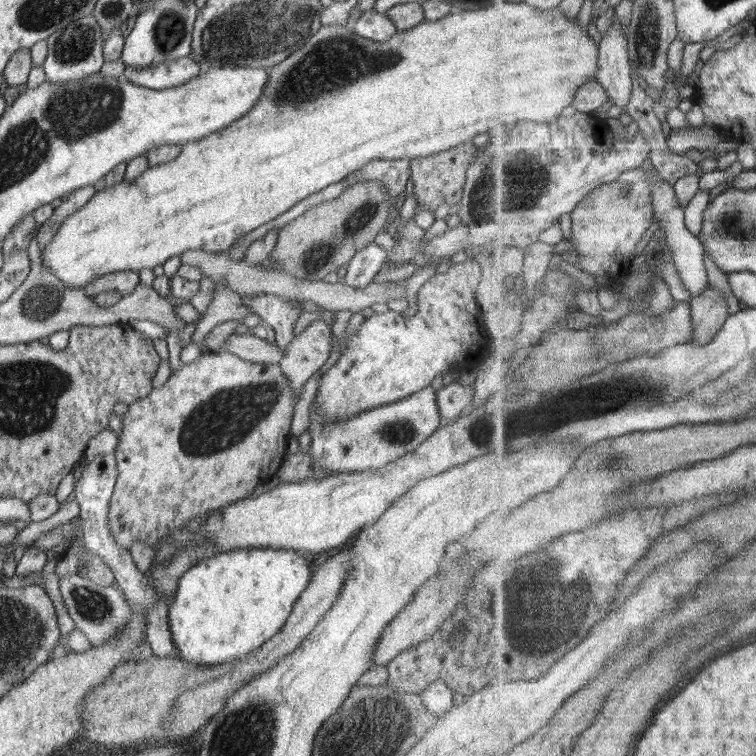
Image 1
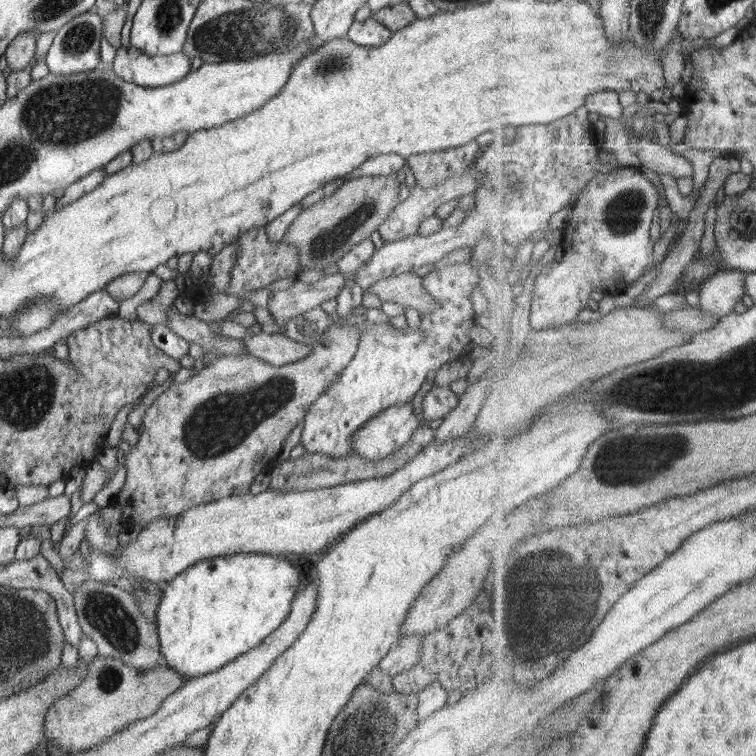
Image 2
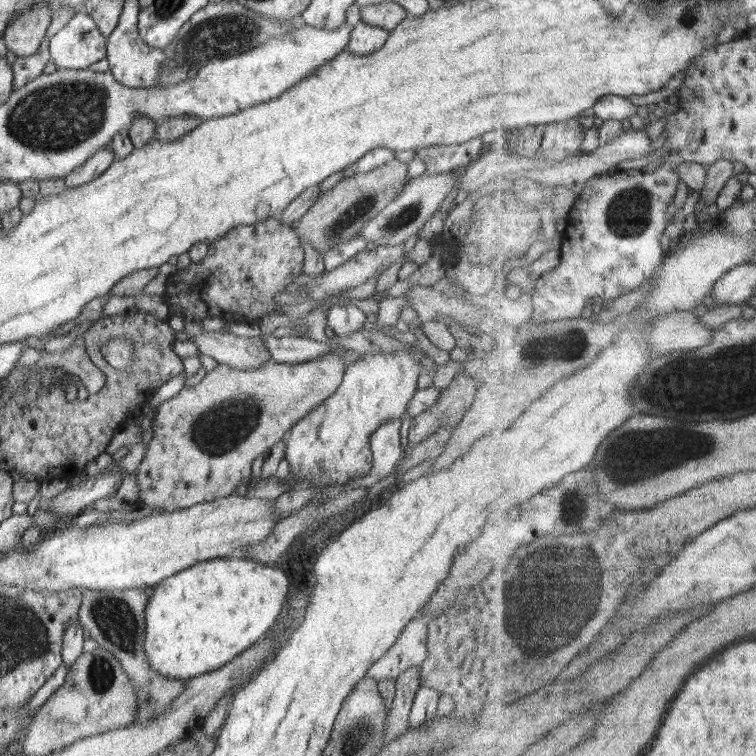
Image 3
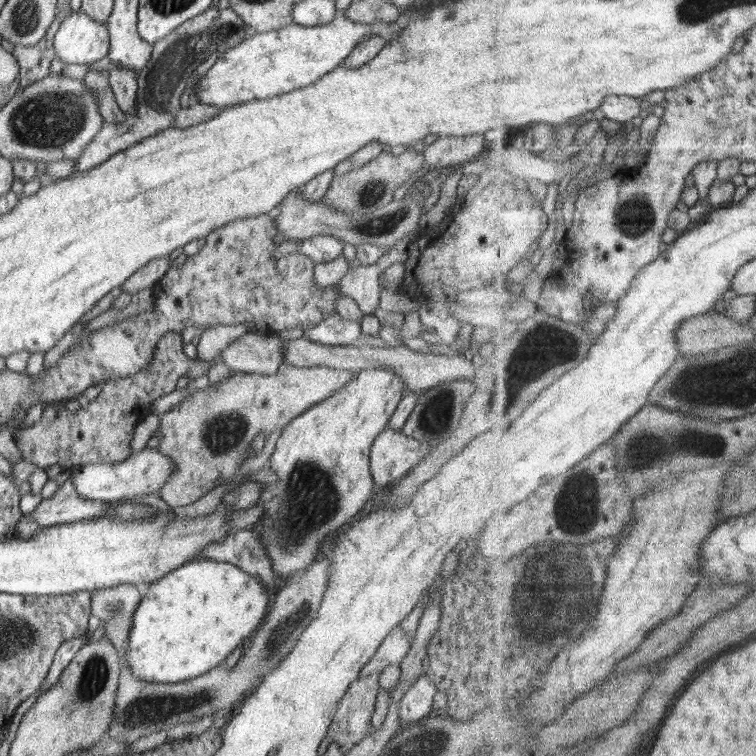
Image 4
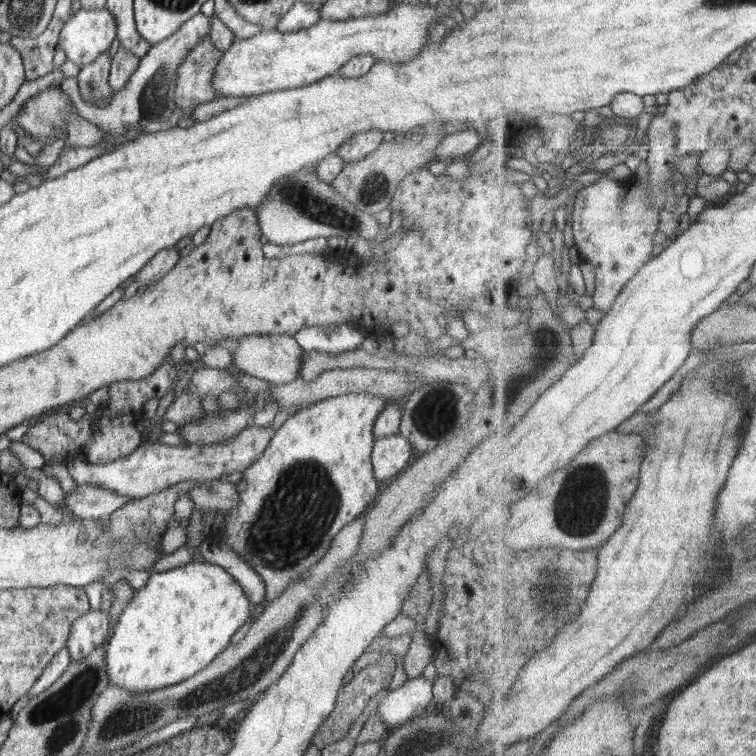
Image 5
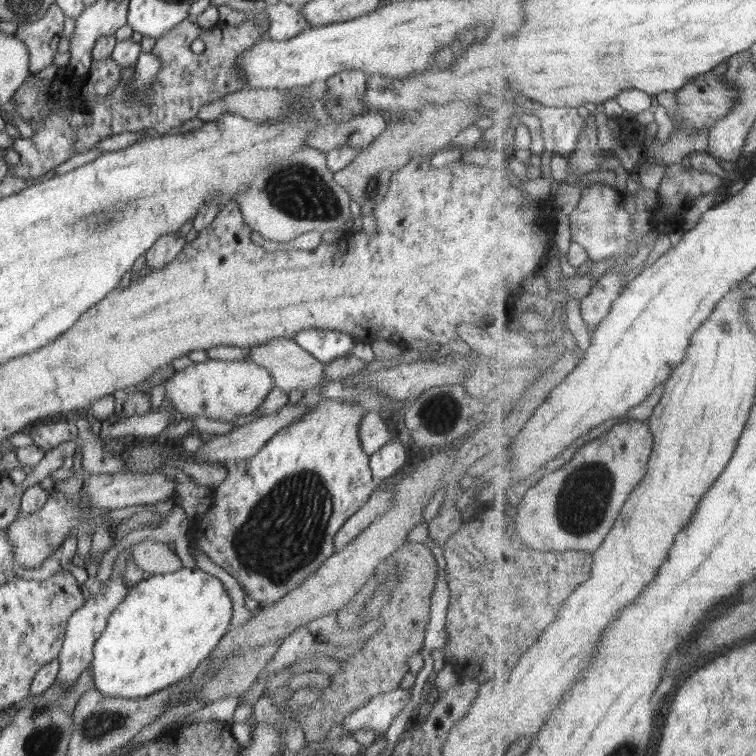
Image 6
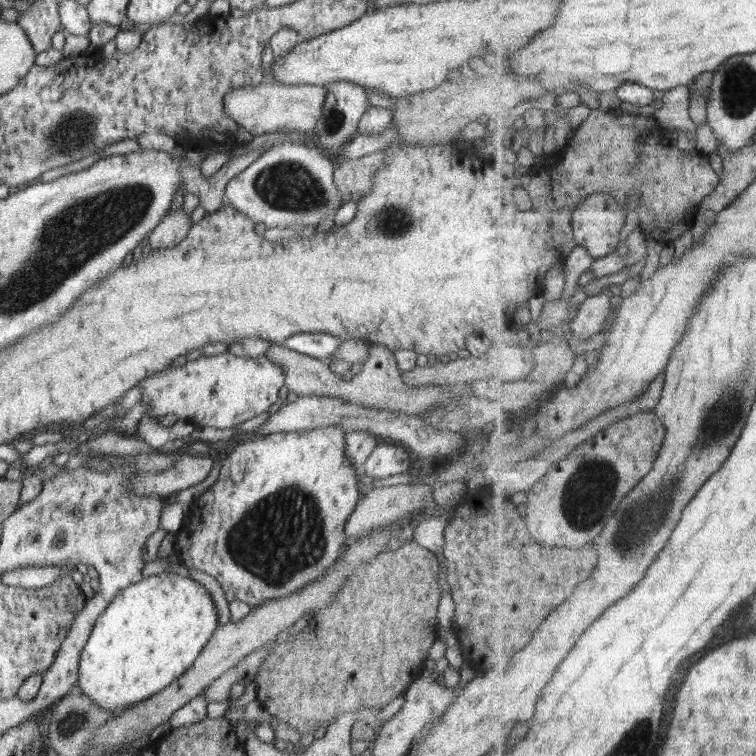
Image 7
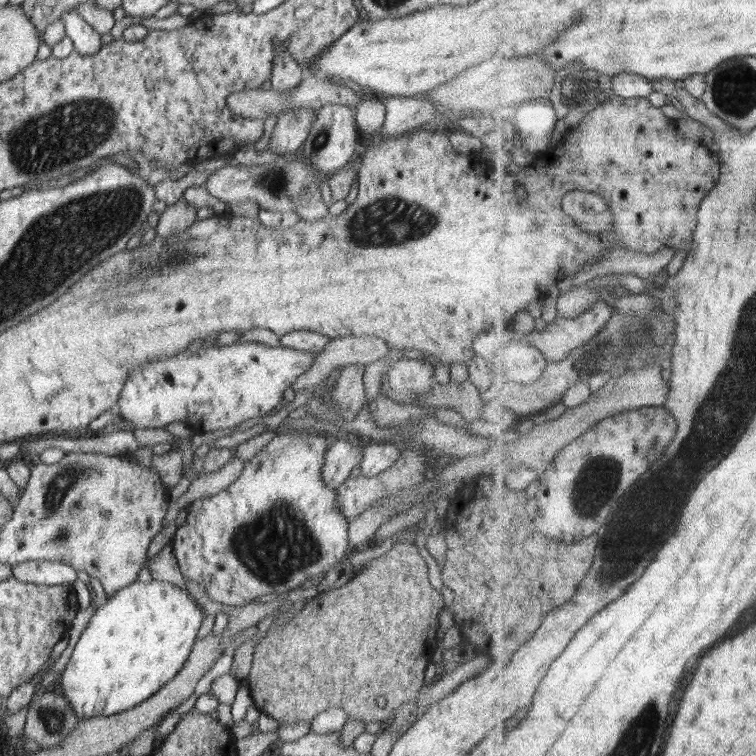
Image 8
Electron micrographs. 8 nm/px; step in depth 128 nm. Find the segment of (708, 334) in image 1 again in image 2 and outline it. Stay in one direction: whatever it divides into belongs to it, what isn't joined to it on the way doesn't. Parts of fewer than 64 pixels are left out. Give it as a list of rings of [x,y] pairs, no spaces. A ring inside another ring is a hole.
[[[728,267],[708,279],[700,291],[701,307],[722,319],[734,313],[738,302],[748,296],[746,273],[747,271]]]

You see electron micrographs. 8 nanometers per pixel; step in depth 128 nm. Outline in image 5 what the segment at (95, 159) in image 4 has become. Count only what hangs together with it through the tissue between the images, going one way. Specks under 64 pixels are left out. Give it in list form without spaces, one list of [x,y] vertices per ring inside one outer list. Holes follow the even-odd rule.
[[[199,13],[187,20],[180,31],[172,34],[164,41],[152,46],[152,51],[148,51],[139,60],[138,69],[126,83],[120,92],[116,92],[108,106],[96,107],[87,104],[82,100],[75,100],[75,108],[82,118],[99,126],[106,136],[102,138],[102,145],[110,141],[118,141],[122,135],[126,135],[127,126],[140,123],[143,126],[154,118],[158,121],[168,118],[172,108],[168,109],[166,100],[172,96],[172,84],[176,82],[176,69],[180,67],[184,57],[198,45],[198,39],[208,37],[210,31],[210,17]]]

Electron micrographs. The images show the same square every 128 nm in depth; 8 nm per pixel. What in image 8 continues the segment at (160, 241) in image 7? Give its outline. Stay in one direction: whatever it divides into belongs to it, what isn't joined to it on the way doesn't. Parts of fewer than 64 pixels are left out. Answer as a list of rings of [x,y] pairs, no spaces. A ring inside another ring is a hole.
[[[180,199],[174,205],[167,206],[155,228],[157,236],[172,238],[177,233],[184,232],[198,217],[198,208],[189,204],[184,199]]]

